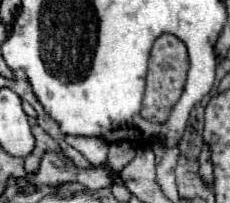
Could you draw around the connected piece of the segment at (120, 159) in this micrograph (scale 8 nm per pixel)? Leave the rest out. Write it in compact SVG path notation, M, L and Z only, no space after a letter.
M116 142L116 144L110 144L110 150L108 150L108 166L110 170L122 170L132 158L134 158L136 150L130 142Z

